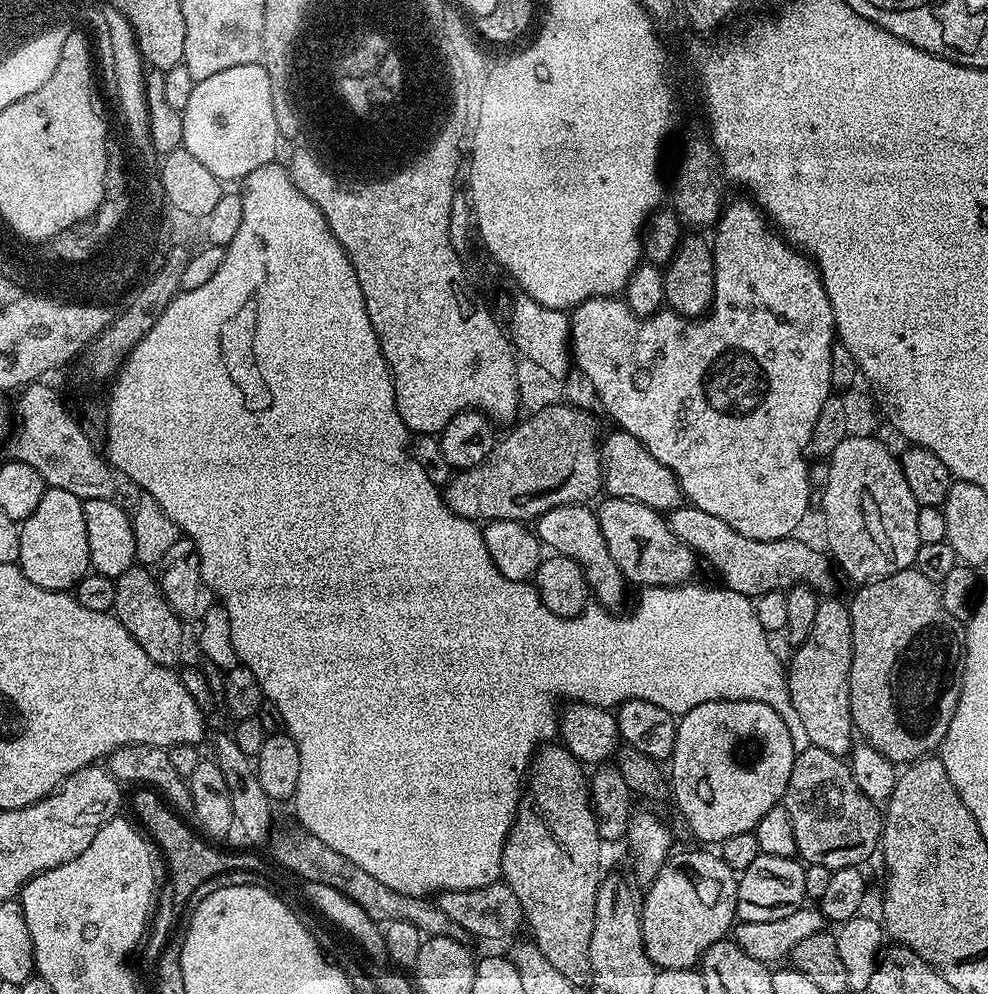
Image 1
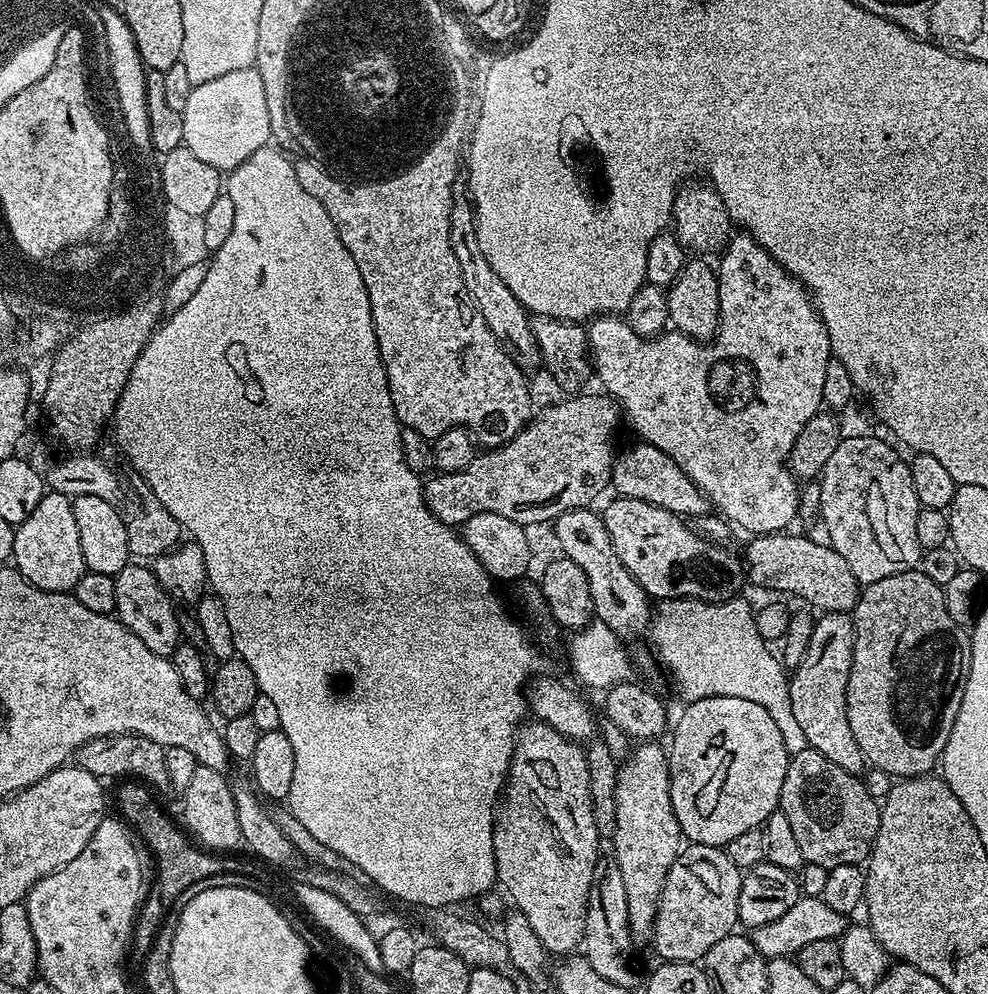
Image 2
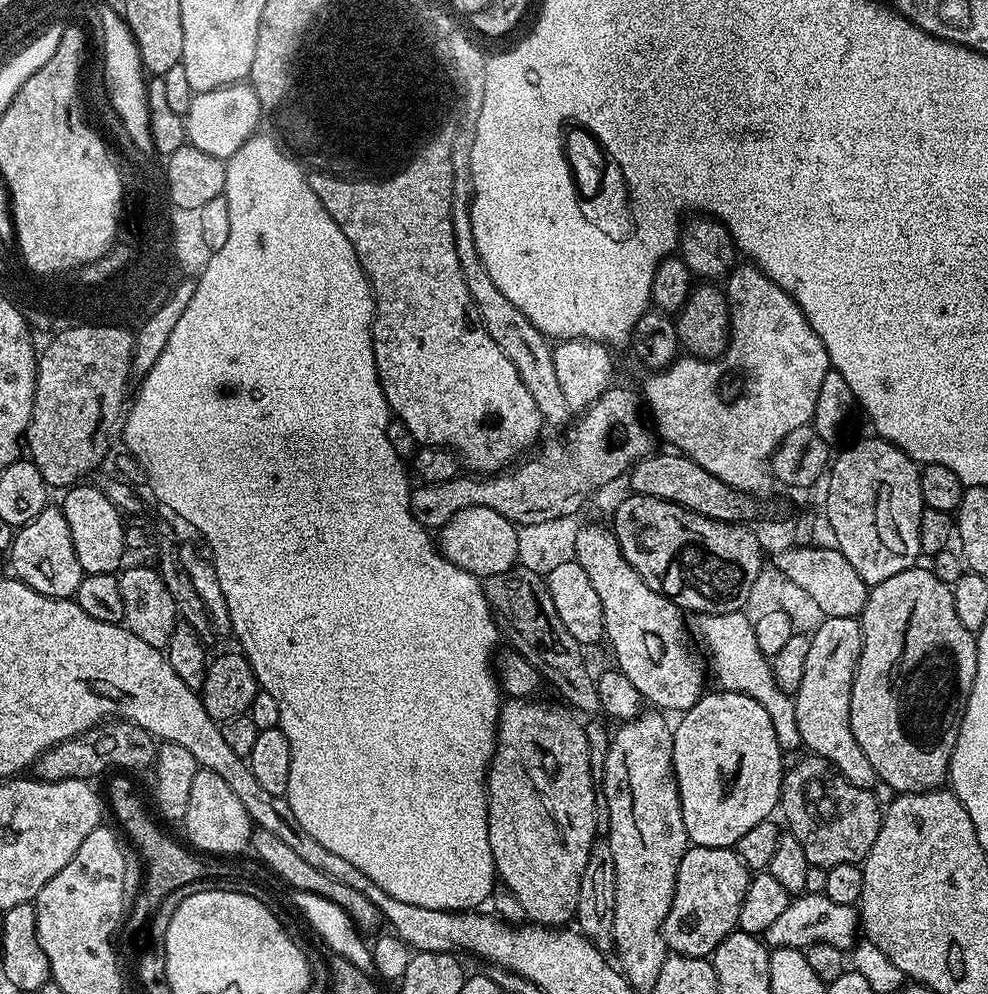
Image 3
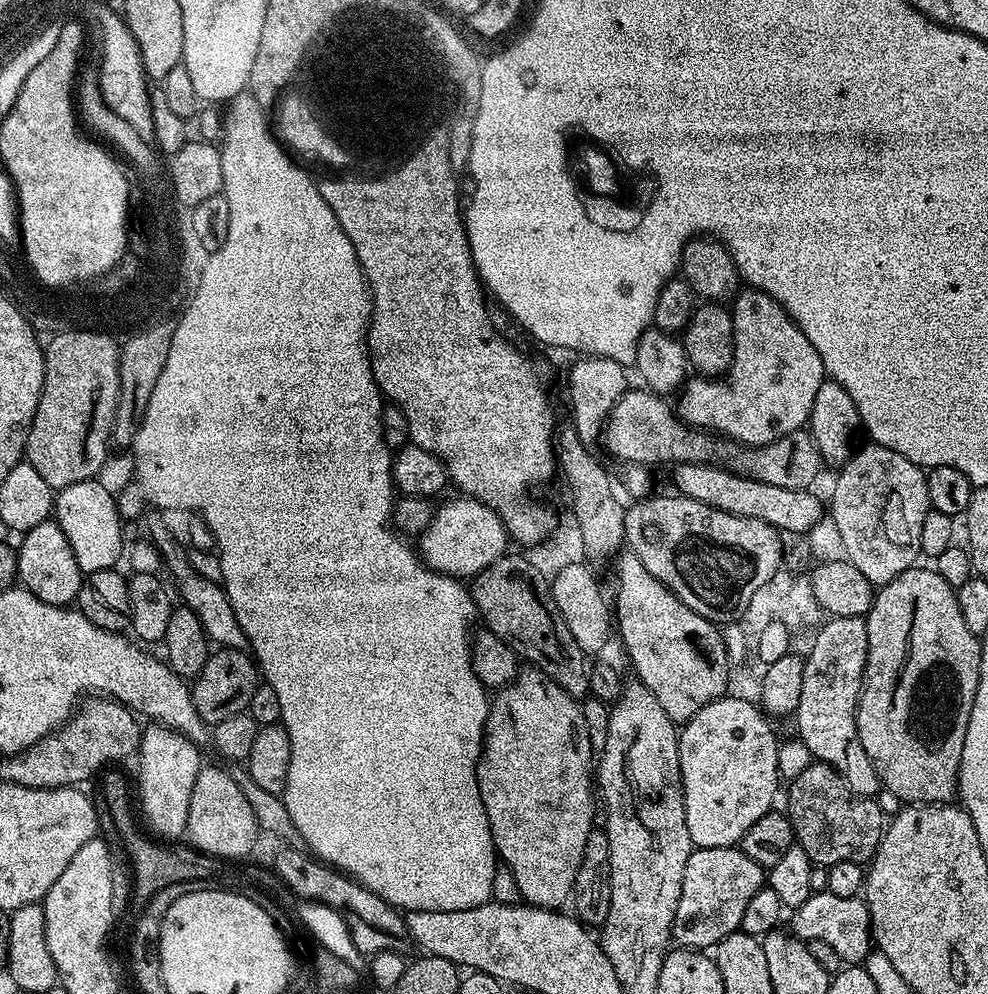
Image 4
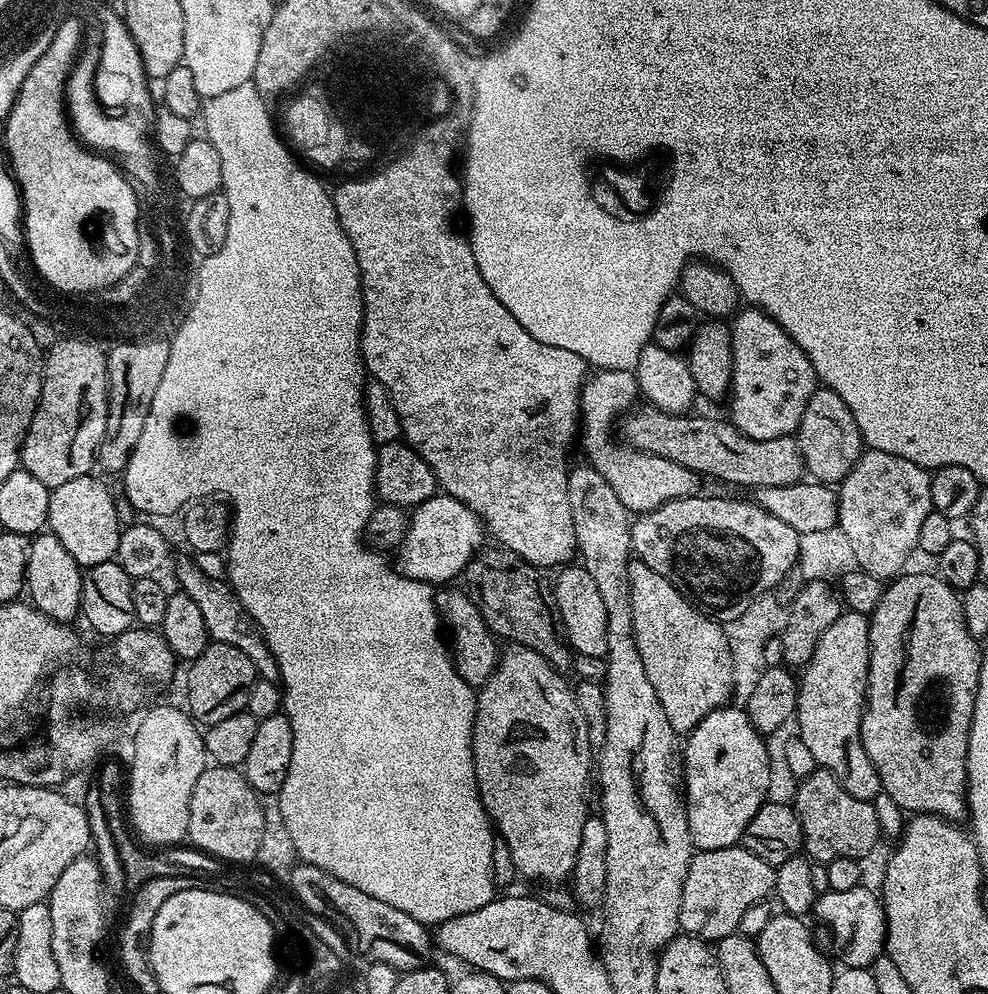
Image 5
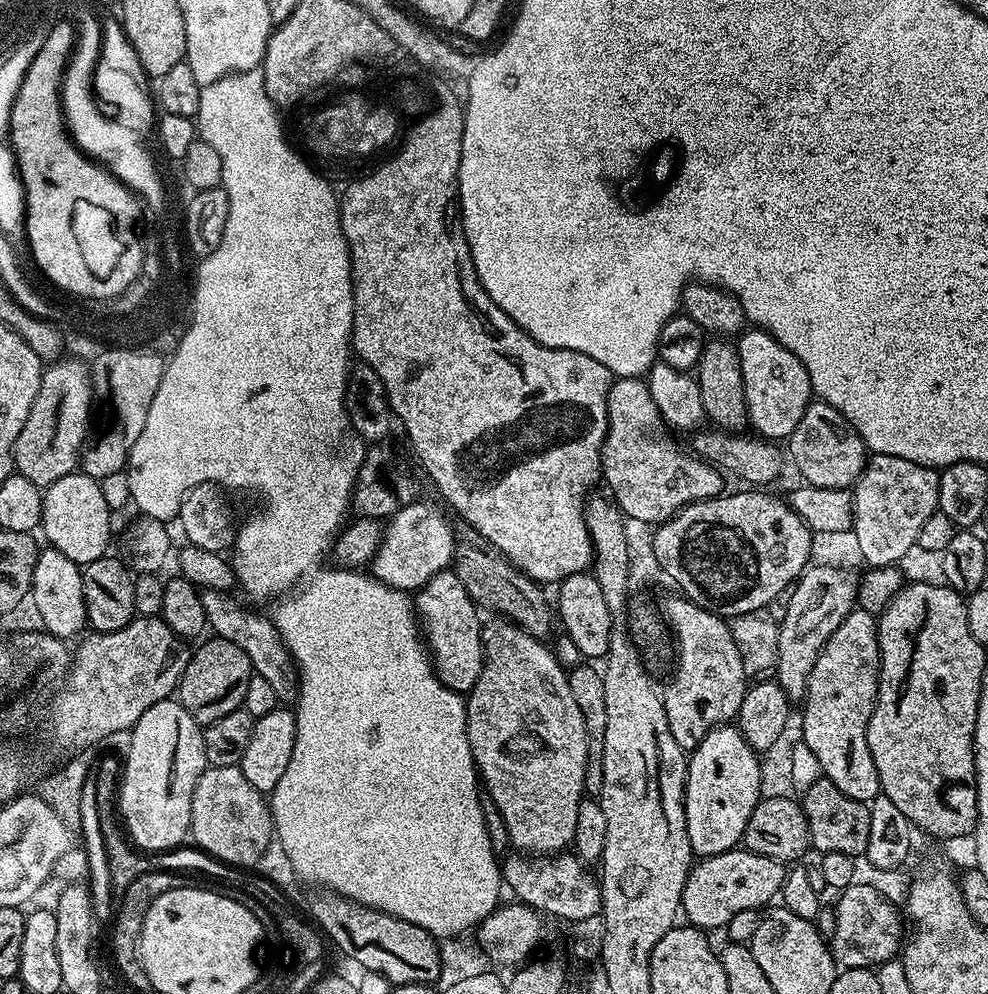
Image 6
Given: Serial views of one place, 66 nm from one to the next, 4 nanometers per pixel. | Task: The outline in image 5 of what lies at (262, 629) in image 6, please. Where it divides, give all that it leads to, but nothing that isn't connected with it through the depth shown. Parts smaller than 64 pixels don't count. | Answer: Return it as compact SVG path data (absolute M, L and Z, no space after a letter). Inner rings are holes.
M177 555L174 560L175 568L176 580L180 583L177 585L186 594L190 594L190 598L199 607L202 618L206 622L209 637L218 644L238 646L238 650L242 650L242 654L246 654L246 658L250 658L250 662L254 662L257 677L279 681L280 671L266 646L264 635L234 594L232 585L228 583L227 579L210 578L210 575L204 574L191 555L180 557Z

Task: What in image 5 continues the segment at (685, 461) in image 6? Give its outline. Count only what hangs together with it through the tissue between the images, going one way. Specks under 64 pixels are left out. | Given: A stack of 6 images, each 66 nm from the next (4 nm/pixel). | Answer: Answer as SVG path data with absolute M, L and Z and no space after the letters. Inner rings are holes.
M626 370L593 371L580 392L582 444L584 440L587 463L606 478L629 514L653 512L666 502L683 496L695 496L698 492L697 473L686 466L670 462L670 458L658 458L649 452L639 452L627 443L615 444L612 441L612 423L615 422L616 415L624 411L627 413L633 407L632 399L639 396L640 387L636 381L636 373Z

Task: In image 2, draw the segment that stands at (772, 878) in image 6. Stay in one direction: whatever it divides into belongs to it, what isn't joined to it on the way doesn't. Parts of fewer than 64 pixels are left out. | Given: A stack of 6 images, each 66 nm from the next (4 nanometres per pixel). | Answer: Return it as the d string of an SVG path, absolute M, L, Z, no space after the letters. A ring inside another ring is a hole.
M689 843L677 856L670 874L666 874L664 889L656 907L656 921L650 943L656 947L664 962L700 962L722 938L733 935L740 915L738 894L742 879L741 869L730 862L724 848Z

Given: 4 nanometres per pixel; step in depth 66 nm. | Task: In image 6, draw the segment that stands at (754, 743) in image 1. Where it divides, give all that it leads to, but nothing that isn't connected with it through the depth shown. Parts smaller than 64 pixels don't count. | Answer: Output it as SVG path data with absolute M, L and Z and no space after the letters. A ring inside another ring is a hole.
M731 723L710 730L688 756L684 813L690 846L697 857L733 851L743 841L746 822L760 799L761 757Z

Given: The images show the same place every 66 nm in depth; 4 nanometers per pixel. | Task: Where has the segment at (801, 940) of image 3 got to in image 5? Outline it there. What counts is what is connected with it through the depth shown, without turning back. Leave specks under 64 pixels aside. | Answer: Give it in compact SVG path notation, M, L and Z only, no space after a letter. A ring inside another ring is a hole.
M867 886L854 890L838 890L819 893L816 897L814 916L828 928L834 938L835 955L840 956L840 964L845 968L871 969L873 962L885 951L884 936L888 927L884 921L884 905Z

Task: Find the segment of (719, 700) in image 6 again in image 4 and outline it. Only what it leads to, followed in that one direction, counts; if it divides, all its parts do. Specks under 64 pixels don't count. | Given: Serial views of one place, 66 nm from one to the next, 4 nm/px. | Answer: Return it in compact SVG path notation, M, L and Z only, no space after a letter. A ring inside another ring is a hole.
M621 551L615 557L616 562L616 600L614 596L614 628L618 633L618 640L624 643L628 651L628 660L636 671L635 679L658 698L658 706L666 710L666 714L673 722L683 722L694 718L702 706L720 699L729 691L728 688L728 648L724 644L721 629L712 621L702 618L690 606L680 601L672 591L662 582L658 582L638 562L633 552Z

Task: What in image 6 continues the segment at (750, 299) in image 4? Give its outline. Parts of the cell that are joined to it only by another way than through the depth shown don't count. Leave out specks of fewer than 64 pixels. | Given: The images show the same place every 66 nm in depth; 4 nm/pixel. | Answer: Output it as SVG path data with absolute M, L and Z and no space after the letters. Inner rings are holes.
M755 326L740 333L736 344L736 353L740 356L740 373L748 407L749 425L753 429L756 427L760 431L757 433L764 438L791 436L794 426L798 426L802 414L814 399L810 374L806 374L806 366L802 366L802 362L798 362L798 358L794 358L794 354L790 354L790 350L786 350L786 346L782 346L782 342L778 342L769 332Z

